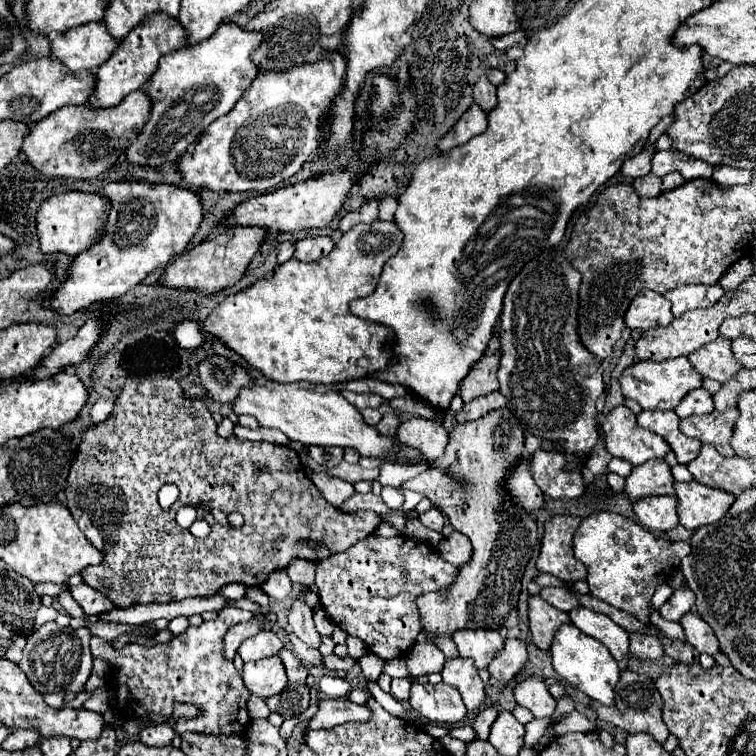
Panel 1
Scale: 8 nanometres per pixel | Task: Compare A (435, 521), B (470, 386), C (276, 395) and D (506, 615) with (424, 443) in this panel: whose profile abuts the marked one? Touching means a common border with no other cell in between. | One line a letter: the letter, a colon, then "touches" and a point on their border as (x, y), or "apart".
A: apart
B: apart
C: touches (413, 447)
D: touches (444, 449)

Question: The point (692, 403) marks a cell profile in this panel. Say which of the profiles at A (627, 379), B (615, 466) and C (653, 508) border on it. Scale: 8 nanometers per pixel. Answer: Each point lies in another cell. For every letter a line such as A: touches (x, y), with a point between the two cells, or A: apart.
A: touches (686, 395)
B: apart
C: apart

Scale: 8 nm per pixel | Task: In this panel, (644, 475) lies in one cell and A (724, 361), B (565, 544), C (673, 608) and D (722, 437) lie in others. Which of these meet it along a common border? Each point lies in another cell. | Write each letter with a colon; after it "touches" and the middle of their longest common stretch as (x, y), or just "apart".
A: apart
B: apart
C: apart
D: apart

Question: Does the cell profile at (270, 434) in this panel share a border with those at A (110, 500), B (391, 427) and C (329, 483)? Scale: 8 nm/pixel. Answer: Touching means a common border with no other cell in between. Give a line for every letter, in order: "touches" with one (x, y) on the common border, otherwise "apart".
A: touches (259, 440)
B: apart
C: apart

